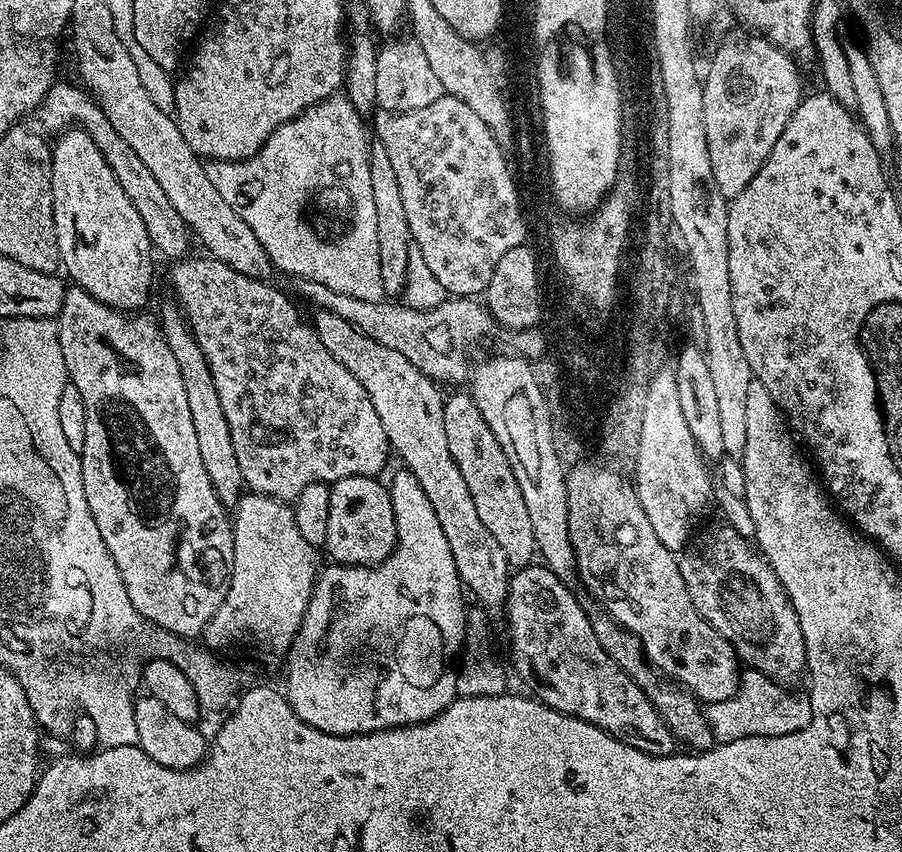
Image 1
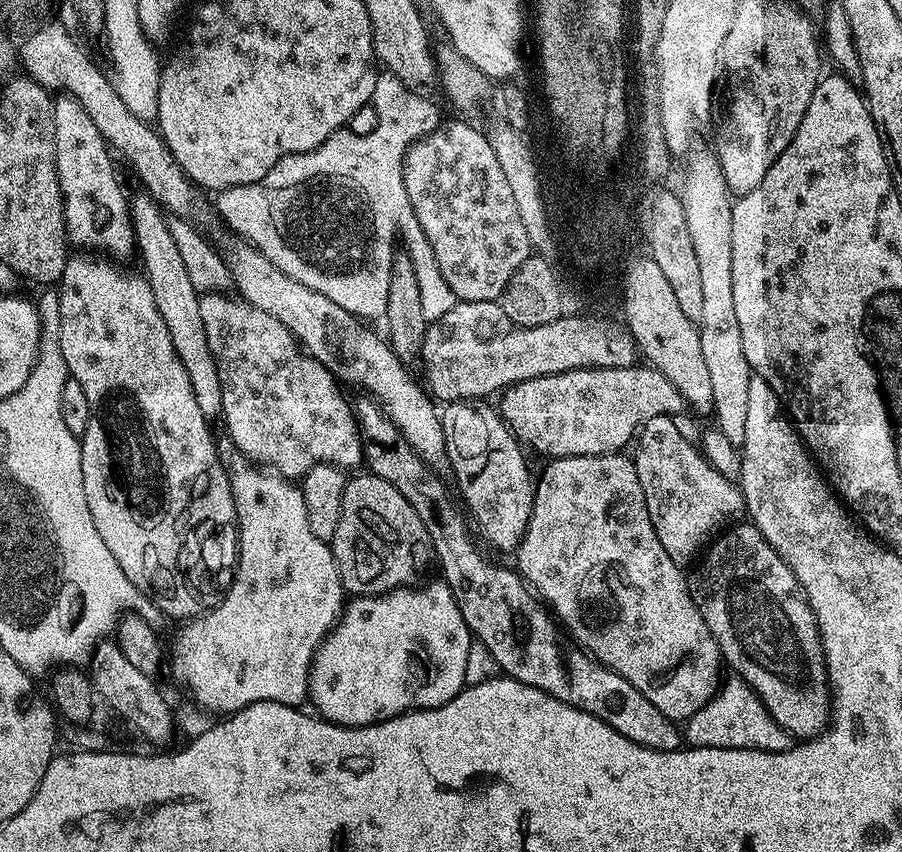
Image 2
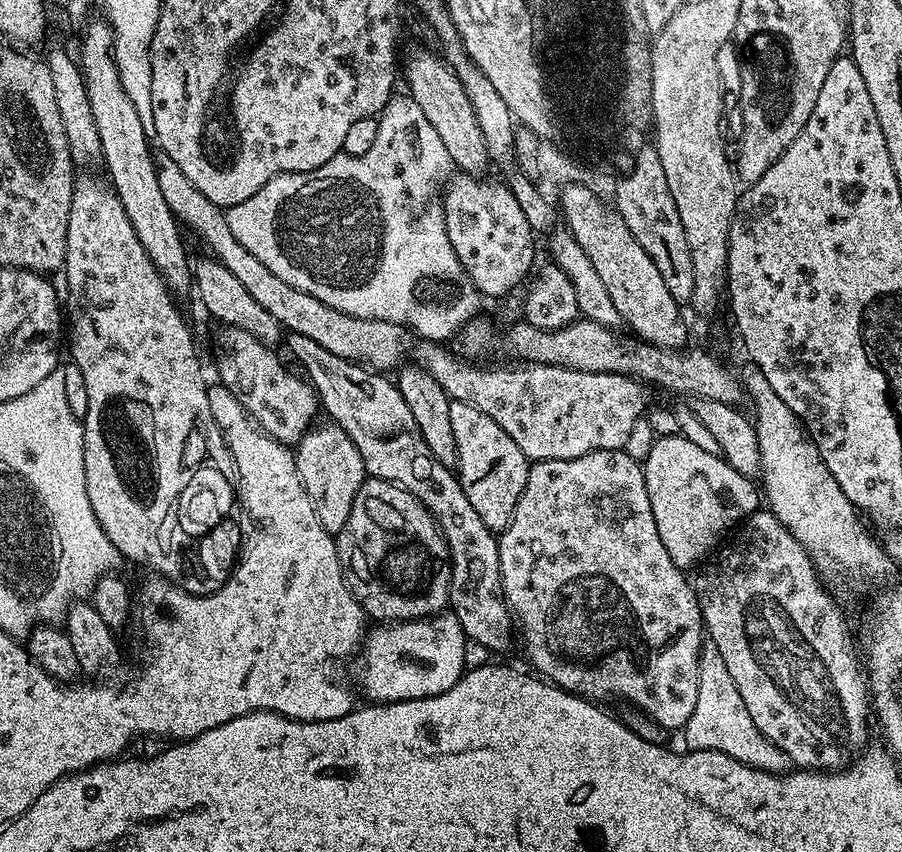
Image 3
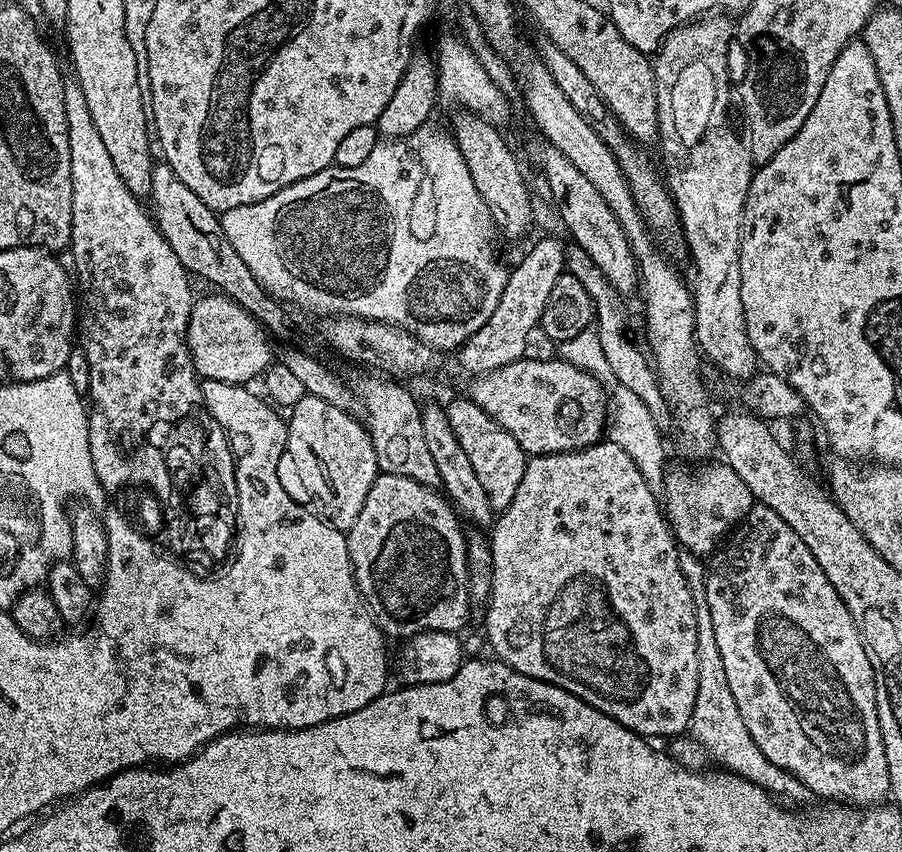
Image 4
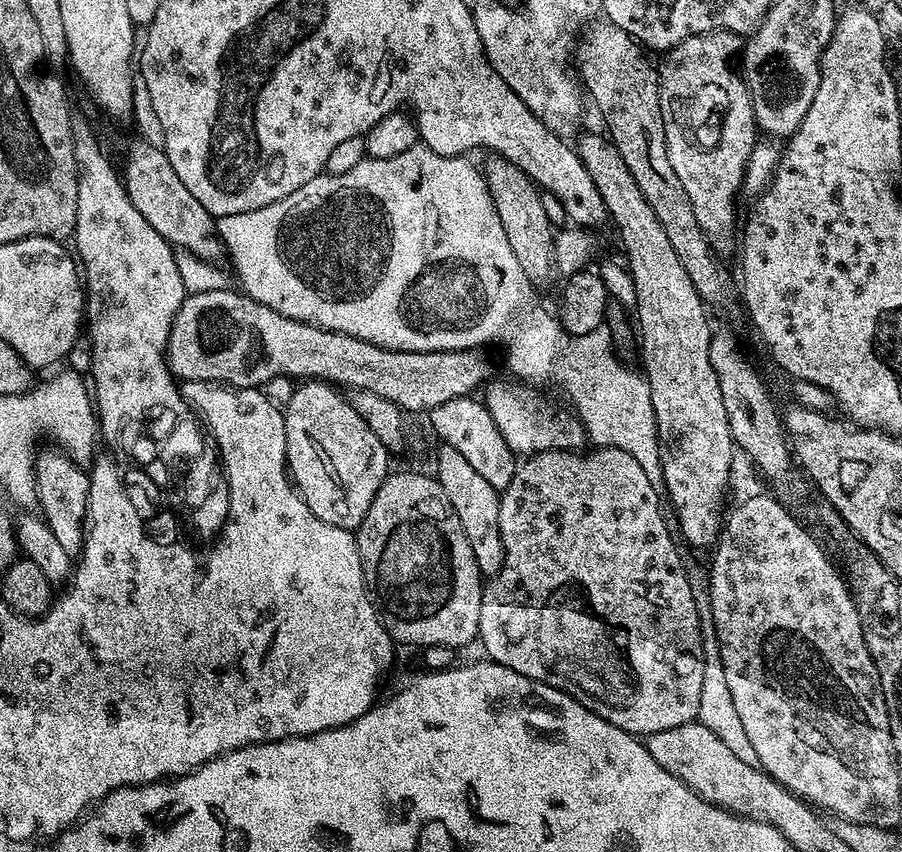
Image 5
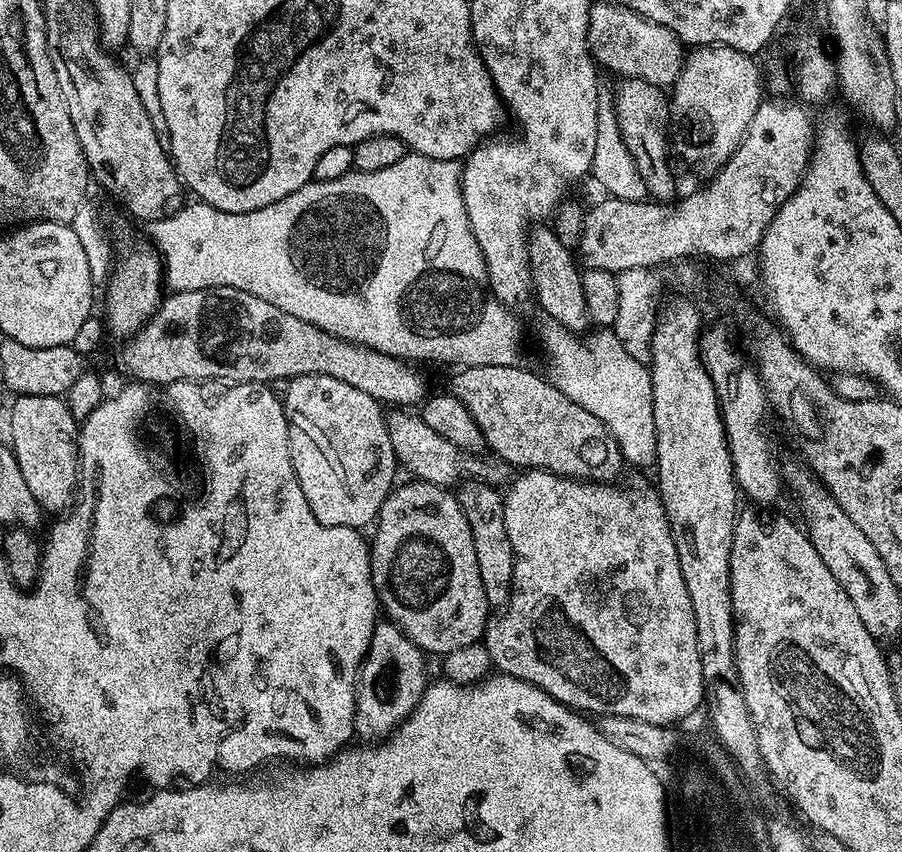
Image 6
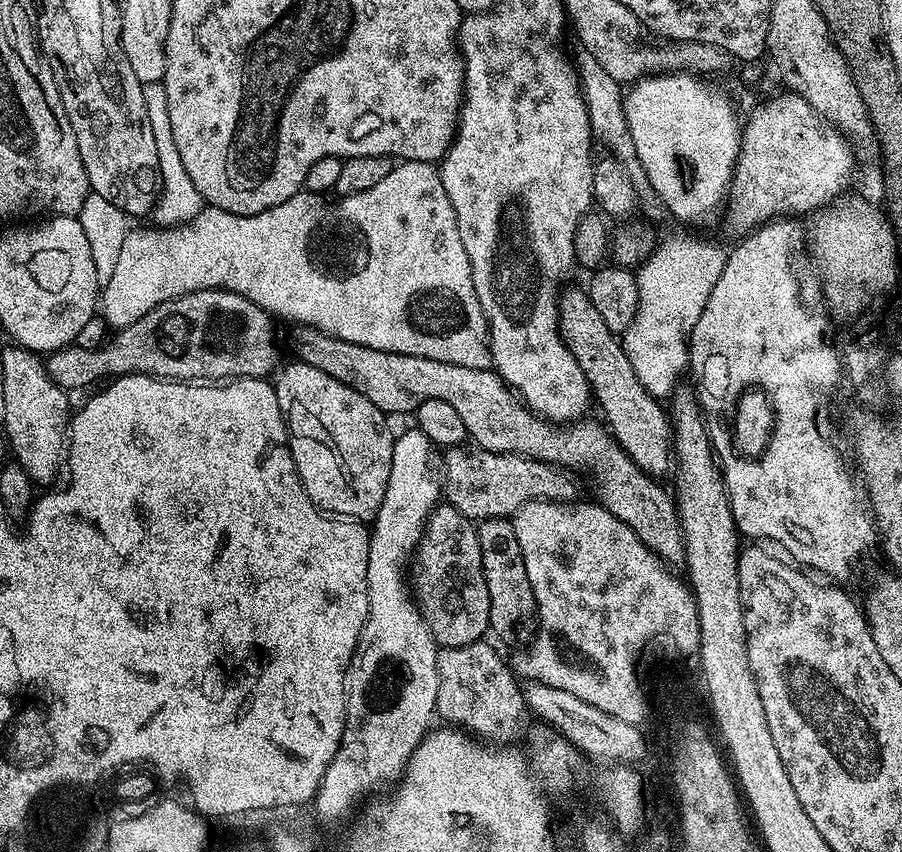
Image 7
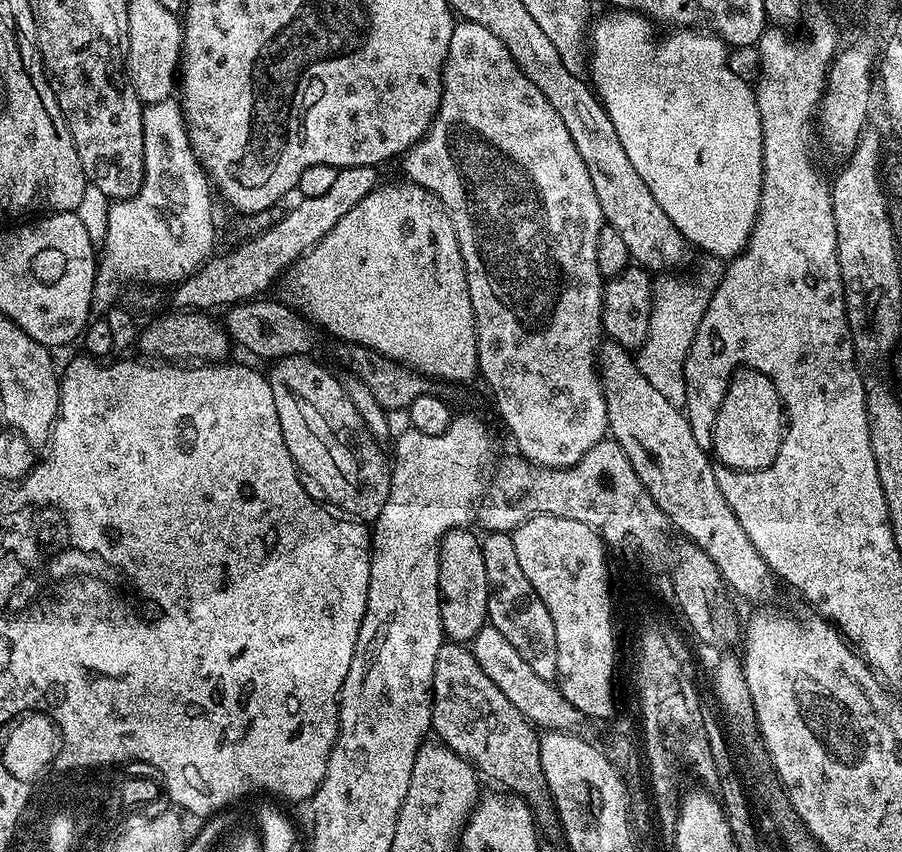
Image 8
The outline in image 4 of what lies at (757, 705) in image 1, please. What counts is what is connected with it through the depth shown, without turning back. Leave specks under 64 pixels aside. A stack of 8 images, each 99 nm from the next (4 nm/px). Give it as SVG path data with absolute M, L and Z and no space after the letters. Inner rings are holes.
M694 606L694 614L698 622L698 698L694 698L694 714L690 725L692 739L702 745L713 761L720 763L717 765L721 769L754 782L754 786L758 786L769 796L781 801L789 800L792 803L789 805L792 806L811 805L814 800L812 791L798 778L794 778L794 774L782 770L782 766L774 766L774 762L770 762L770 758L766 758L766 754L758 750L758 742L750 738L750 730L746 730L738 702L734 702L734 693L730 691L730 682L726 682L722 654L718 651L718 642L714 642L714 622L710 622L710 606Z

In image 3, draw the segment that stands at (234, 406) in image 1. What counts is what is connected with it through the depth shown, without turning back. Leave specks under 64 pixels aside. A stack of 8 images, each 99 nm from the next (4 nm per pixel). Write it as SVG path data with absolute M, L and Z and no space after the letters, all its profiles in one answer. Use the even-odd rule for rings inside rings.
M221 327L221 332L216 336L216 368L220 371L219 383L224 384L242 402L242 406L248 411L248 415L256 421L256 424L263 432L274 437L278 442L289 446L300 443L304 433L309 431L312 415L318 412L318 397L316 389L312 387L307 379L295 376L292 372L284 369L280 356L275 347L268 347L263 344L254 334L247 333L236 327Z

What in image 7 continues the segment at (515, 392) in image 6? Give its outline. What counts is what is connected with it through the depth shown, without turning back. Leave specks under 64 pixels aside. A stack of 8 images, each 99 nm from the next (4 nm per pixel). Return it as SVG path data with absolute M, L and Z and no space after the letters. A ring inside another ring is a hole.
M296 326L291 330L292 352L296 355L293 357L299 363L314 366L322 370L322 374L330 374L330 378L358 390L385 414L412 414L418 406L422 406L422 402L438 398L454 406L454 411L466 425L468 440L475 447L556 464L576 474L589 472L596 482L599 503L610 510L610 514L634 529L641 542L654 554L658 554L661 560L672 566L685 563L684 535L675 499L669 491L667 494L658 485L661 483L643 472L624 453L620 443L603 423L595 424L589 418L566 424L543 420L529 410L492 368L467 368L454 366L450 362L434 362L434 358L374 350L370 346L342 342L342 338L334 338L322 330L307 326Z

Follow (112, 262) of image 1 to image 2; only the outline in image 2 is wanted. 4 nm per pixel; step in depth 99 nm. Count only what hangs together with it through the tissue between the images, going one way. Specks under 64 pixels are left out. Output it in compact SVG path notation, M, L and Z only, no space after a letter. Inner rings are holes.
M57 95L52 106L52 113L54 114L56 169L64 199L64 233L68 236L69 245L76 247L77 244L80 247L77 249L91 250L93 253L124 262L128 255L136 252L136 239L132 233L132 219L128 213L130 200L127 195L124 197L124 188L116 177L110 145L102 138L102 134L98 134L98 126L94 126L90 114L82 110L82 102L78 102L73 96Z

